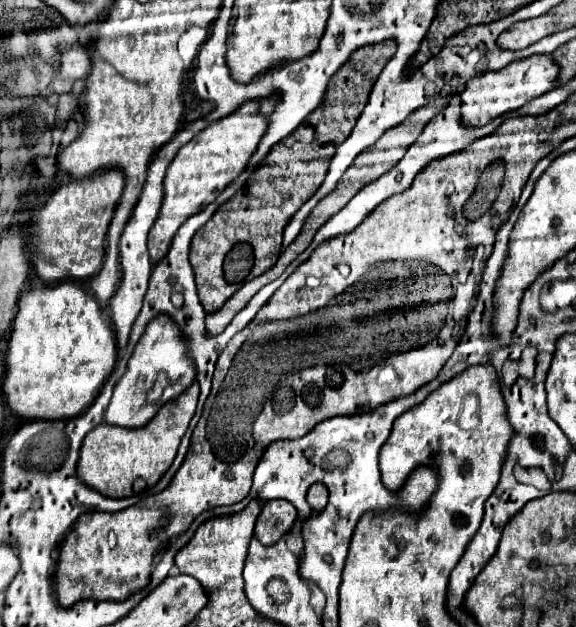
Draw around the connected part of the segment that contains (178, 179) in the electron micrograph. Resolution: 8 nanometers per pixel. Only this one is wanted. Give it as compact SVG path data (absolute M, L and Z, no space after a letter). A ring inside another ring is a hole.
M247 100L247 104L241 104L237 112L211 122L177 152L165 174L165 196L159 218L149 232L149 254L153 262L159 262L165 256L179 226L189 216L201 212L201 208L211 204L223 192L223 188L247 168L247 162L257 150L265 128L269 128L269 114L261 114L259 106L261 100Z

